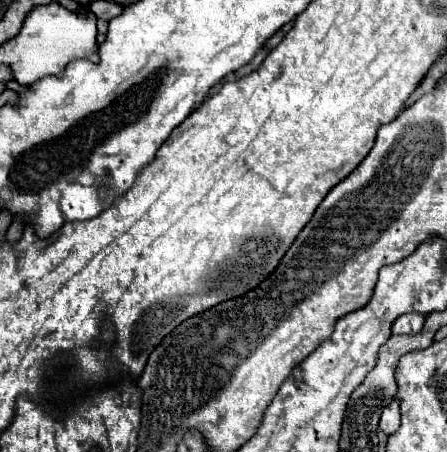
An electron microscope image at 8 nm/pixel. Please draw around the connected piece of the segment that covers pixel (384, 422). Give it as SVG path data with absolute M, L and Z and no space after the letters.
M395 398L395 400L391 400L391 404L383 410L379 428L381 428L385 434L393 434L393 432L397 432L397 428L399 428L399 418L401 418L401 412L399 412L399 400Z

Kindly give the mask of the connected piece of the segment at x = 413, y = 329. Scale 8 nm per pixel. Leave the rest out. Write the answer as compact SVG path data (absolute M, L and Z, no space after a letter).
M403 314L401 318L395 320L395 324L391 326L393 334L417 334L423 328L425 316L421 314Z

